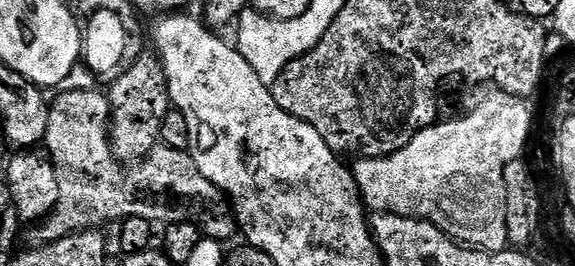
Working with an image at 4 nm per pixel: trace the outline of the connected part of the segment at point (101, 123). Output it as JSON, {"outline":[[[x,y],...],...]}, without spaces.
{"outline":[[[64,90],[59,93],[61,96],[56,101],[51,101],[43,147],[52,157],[58,174],[58,202],[49,216],[27,229],[26,240],[28,236],[29,245],[53,244],[56,240],[72,236],[76,232],[96,230],[104,226],[100,224],[108,224],[111,220],[119,222],[127,216],[146,218],[160,226],[190,220],[200,225],[201,233],[207,239],[221,242],[228,242],[232,235],[237,235],[238,225],[228,197],[218,190],[218,186],[214,186],[214,182],[210,182],[210,178],[203,176],[202,170],[198,170],[194,158],[188,152],[157,146],[149,156],[131,166],[125,167],[117,160],[112,153],[110,139],[112,107],[103,91],[92,91]]]}

